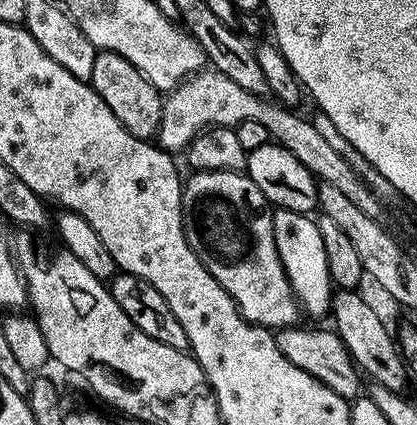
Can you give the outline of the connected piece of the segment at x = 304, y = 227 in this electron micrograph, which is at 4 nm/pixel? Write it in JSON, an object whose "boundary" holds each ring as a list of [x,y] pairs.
{"boundary":[[[279,208],[273,214],[275,246],[283,262],[283,270],[289,279],[293,297],[297,299],[300,311],[309,316],[321,316],[330,311],[335,295],[335,285],[327,270],[327,250],[323,250],[323,237],[319,235],[319,226],[312,215],[292,212]]]}

